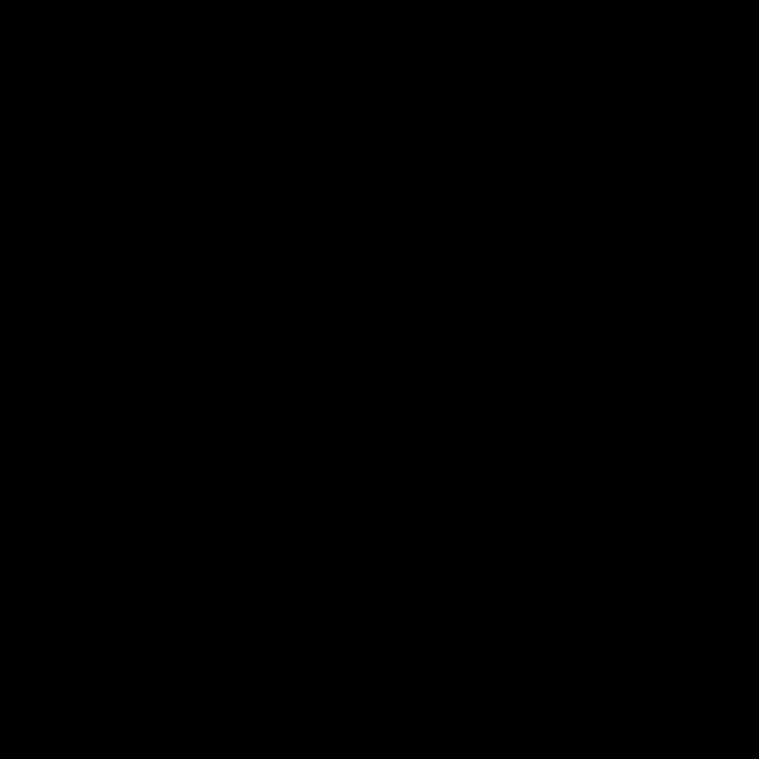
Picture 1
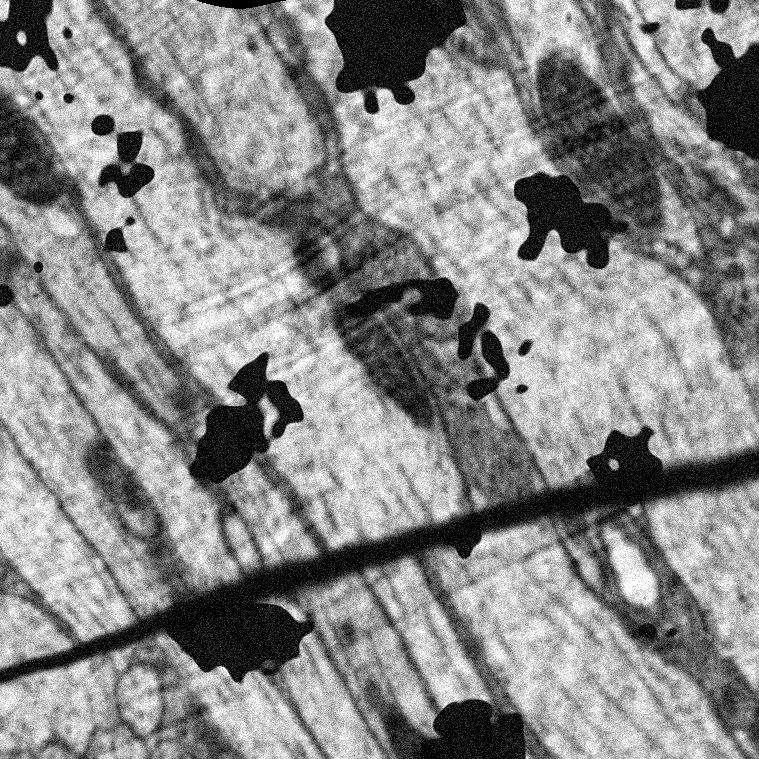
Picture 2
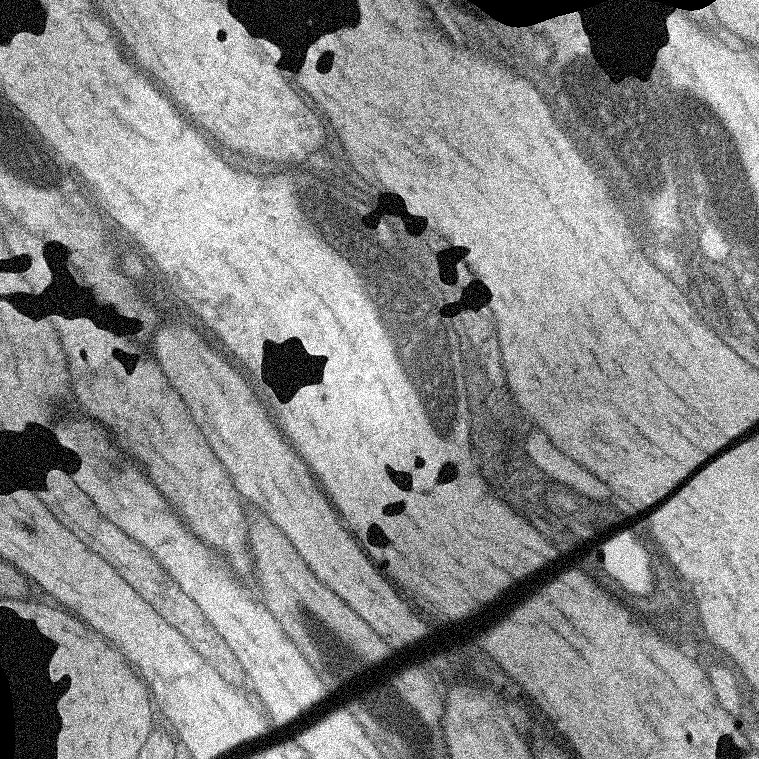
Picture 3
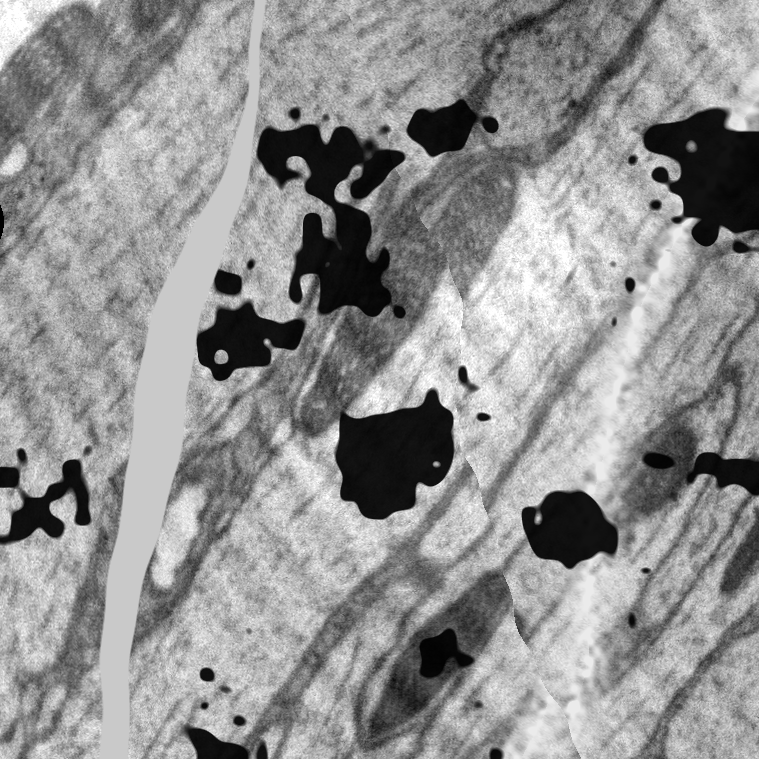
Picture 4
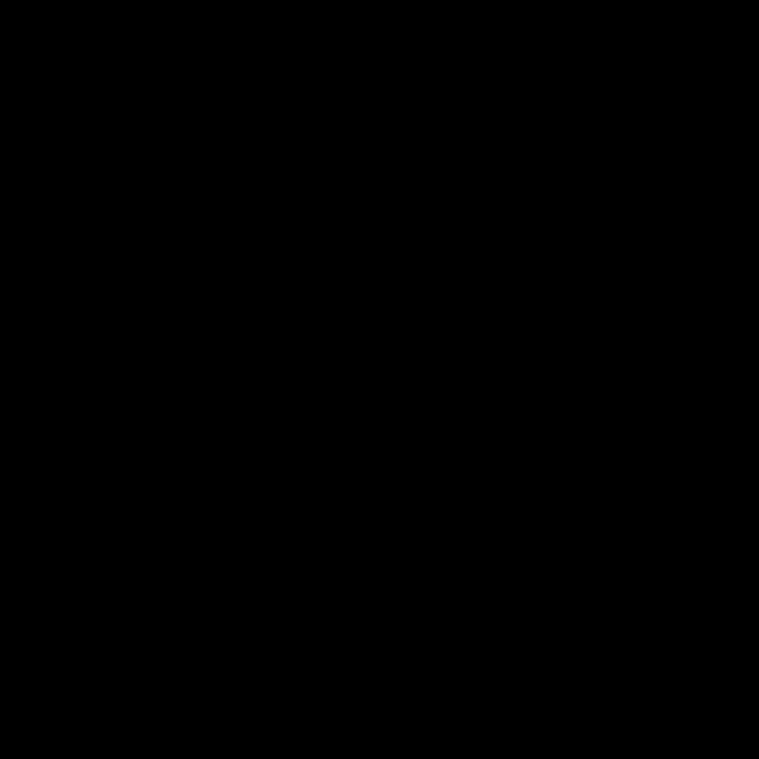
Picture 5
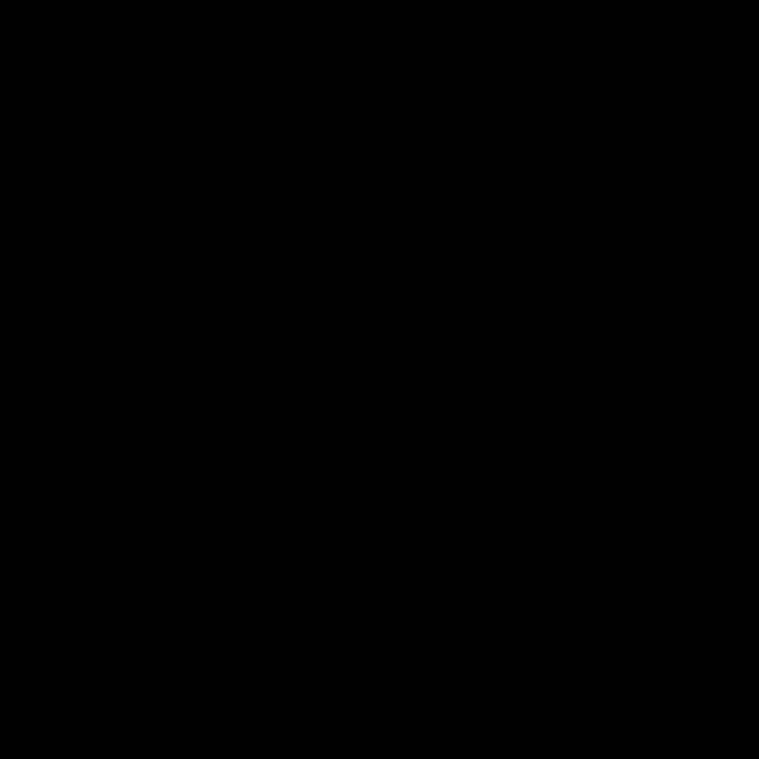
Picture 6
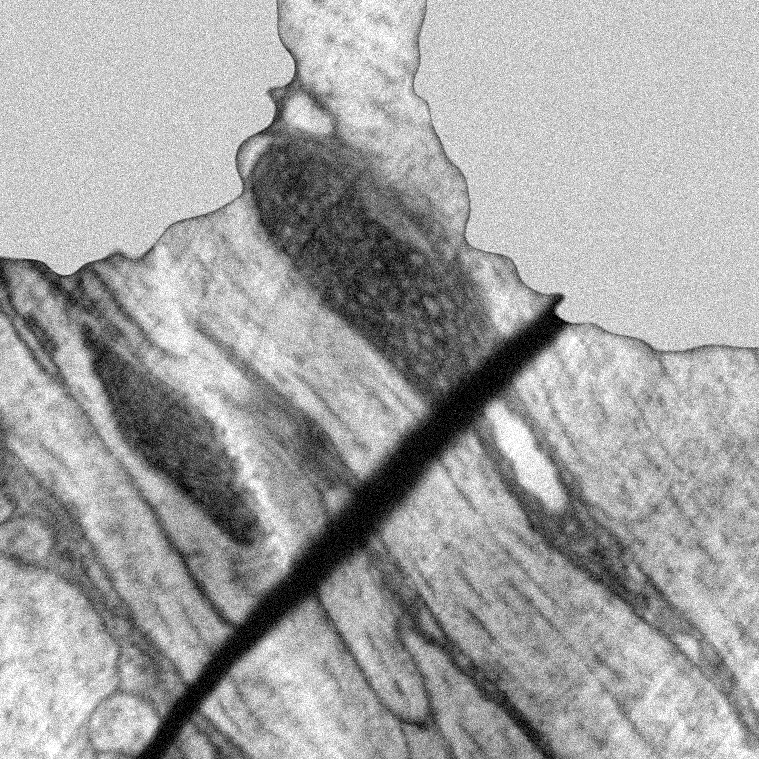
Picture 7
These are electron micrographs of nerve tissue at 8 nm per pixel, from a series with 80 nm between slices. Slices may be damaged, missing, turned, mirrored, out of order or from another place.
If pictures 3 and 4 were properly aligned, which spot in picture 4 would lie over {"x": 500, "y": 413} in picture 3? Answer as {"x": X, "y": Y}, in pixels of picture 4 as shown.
{"x": 272, "y": 394}

